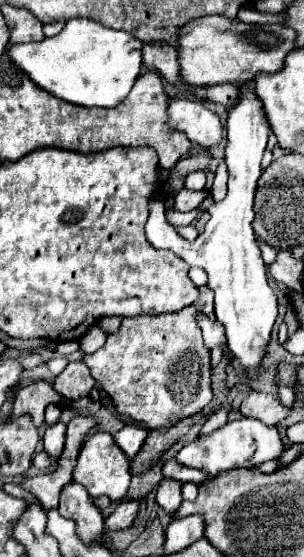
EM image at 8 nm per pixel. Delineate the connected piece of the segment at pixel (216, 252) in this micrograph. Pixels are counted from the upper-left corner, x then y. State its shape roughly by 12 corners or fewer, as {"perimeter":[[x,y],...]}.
{"perimeter":[[236,84],[226,198],[188,242],[150,198],[146,238],[206,270],[216,318],[244,372],[278,314],[252,230],[270,126]]}

